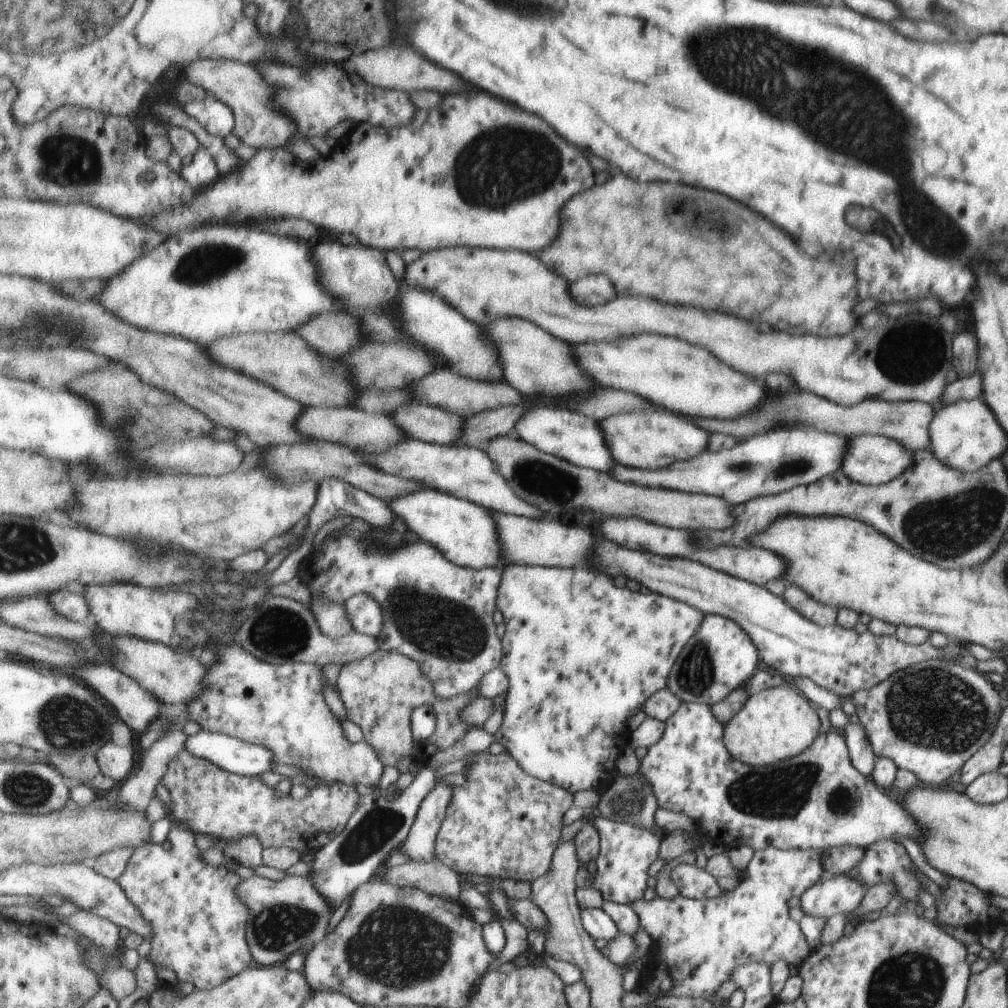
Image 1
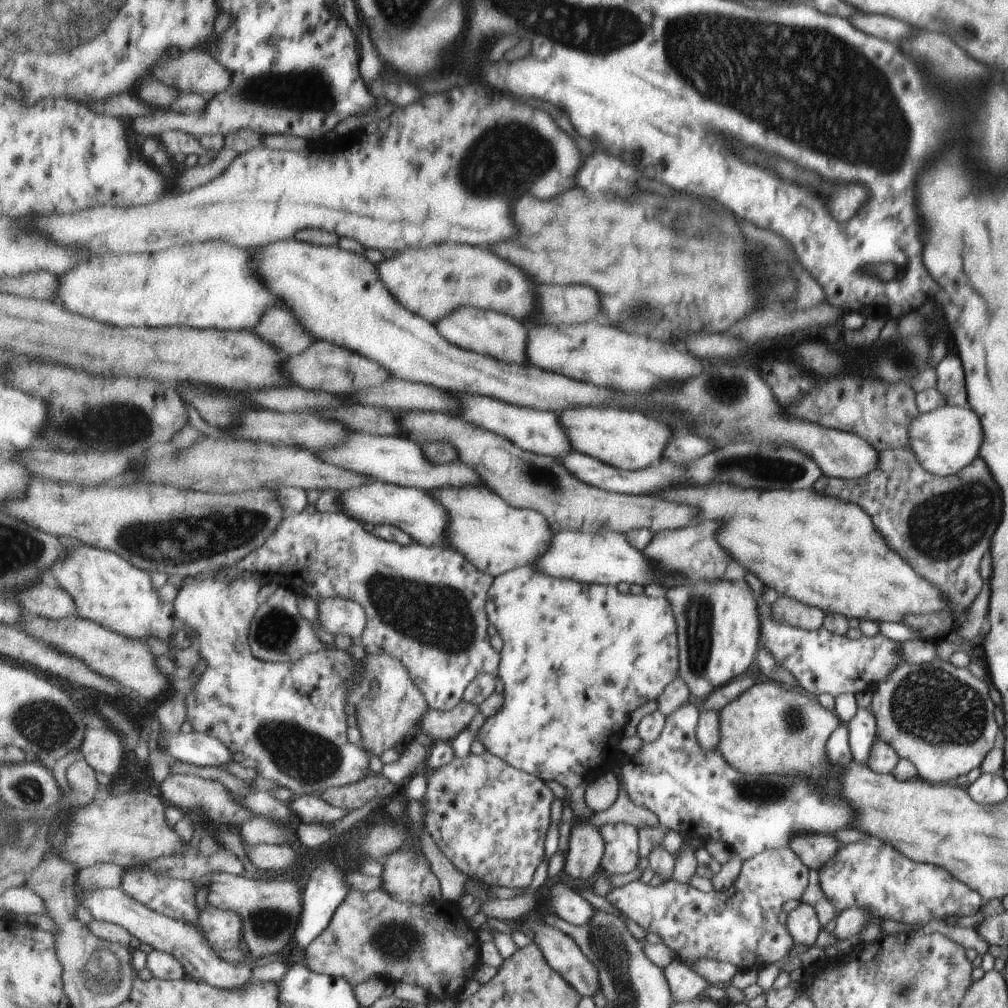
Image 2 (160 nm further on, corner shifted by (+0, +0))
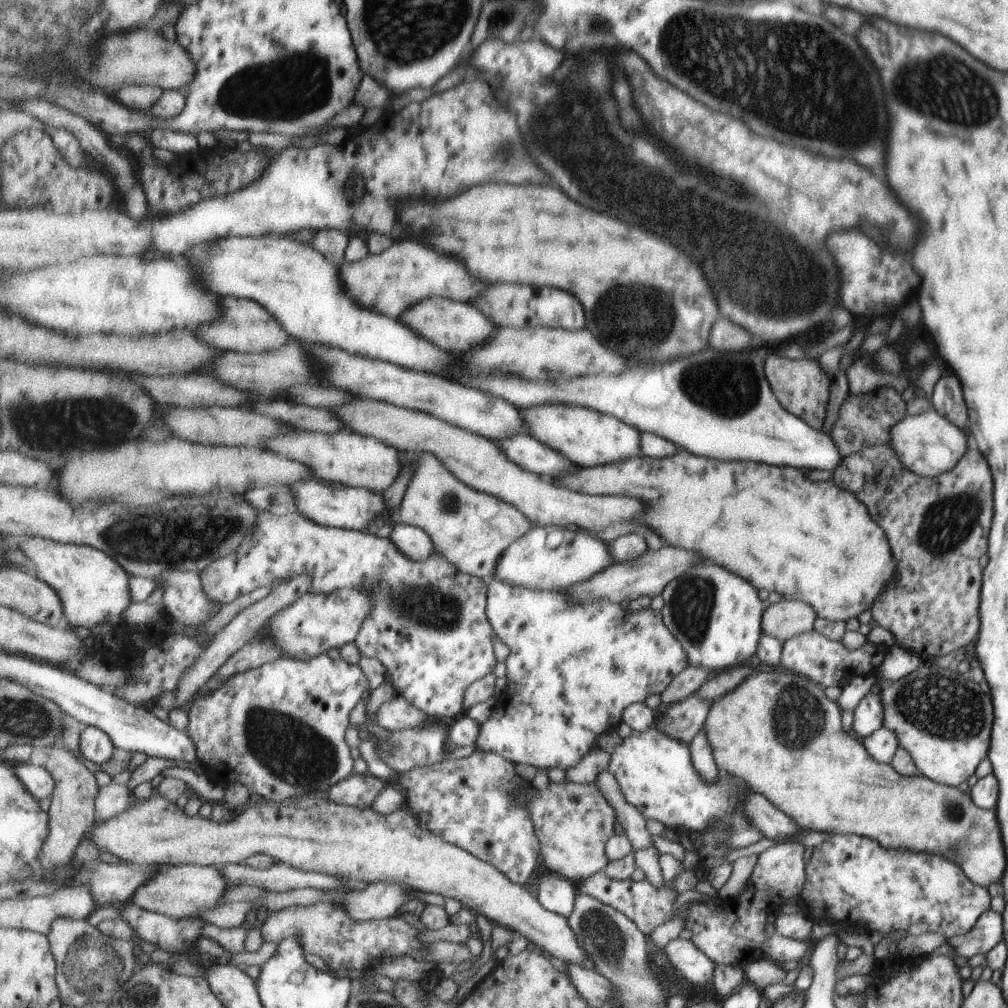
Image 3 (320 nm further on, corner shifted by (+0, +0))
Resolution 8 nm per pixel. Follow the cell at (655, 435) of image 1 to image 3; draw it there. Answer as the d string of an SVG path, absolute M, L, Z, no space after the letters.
M548 404L538 408L521 410L528 434L540 442L560 451L560 454L580 468L617 463L630 456L640 454L640 431L633 425L621 421L619 417L601 413L589 407L565 404Z

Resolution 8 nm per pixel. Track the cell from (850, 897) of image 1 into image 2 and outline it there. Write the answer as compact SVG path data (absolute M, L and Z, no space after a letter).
M801 903L798 908L788 914L786 928L796 944L814 946L817 940L817 914L816 909L809 904Z

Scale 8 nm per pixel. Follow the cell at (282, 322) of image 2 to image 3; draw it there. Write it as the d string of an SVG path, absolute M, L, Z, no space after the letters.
M224 298L224 316L214 324L202 324L198 328L198 338L216 346L220 350L240 350L240 352L266 352L288 344L290 334L278 324L278 320L256 300L248 298Z

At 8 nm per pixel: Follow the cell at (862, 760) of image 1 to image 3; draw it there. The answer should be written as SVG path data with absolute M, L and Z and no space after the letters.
M879 692L868 693L853 710L853 730L862 739L883 726L885 708Z

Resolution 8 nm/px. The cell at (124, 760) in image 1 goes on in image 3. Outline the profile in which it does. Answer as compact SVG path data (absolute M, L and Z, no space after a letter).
M88 726L82 734L82 754L95 763L95 769L113 760L116 748L112 736L96 726Z

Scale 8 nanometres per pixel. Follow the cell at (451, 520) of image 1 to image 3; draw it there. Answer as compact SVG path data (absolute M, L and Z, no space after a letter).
M306 478L306 482L298 482L290 486L296 494L299 512L311 518L318 524L327 527L338 527L343 529L354 529L364 531L369 525L385 511L387 501L383 494L371 491L367 488L348 487L336 488L314 479Z

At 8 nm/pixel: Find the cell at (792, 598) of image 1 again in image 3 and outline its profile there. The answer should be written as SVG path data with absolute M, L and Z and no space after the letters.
M786 598L775 603L769 603L764 611L764 635L778 638L781 642L809 633L815 627L818 613L811 605L798 600Z

